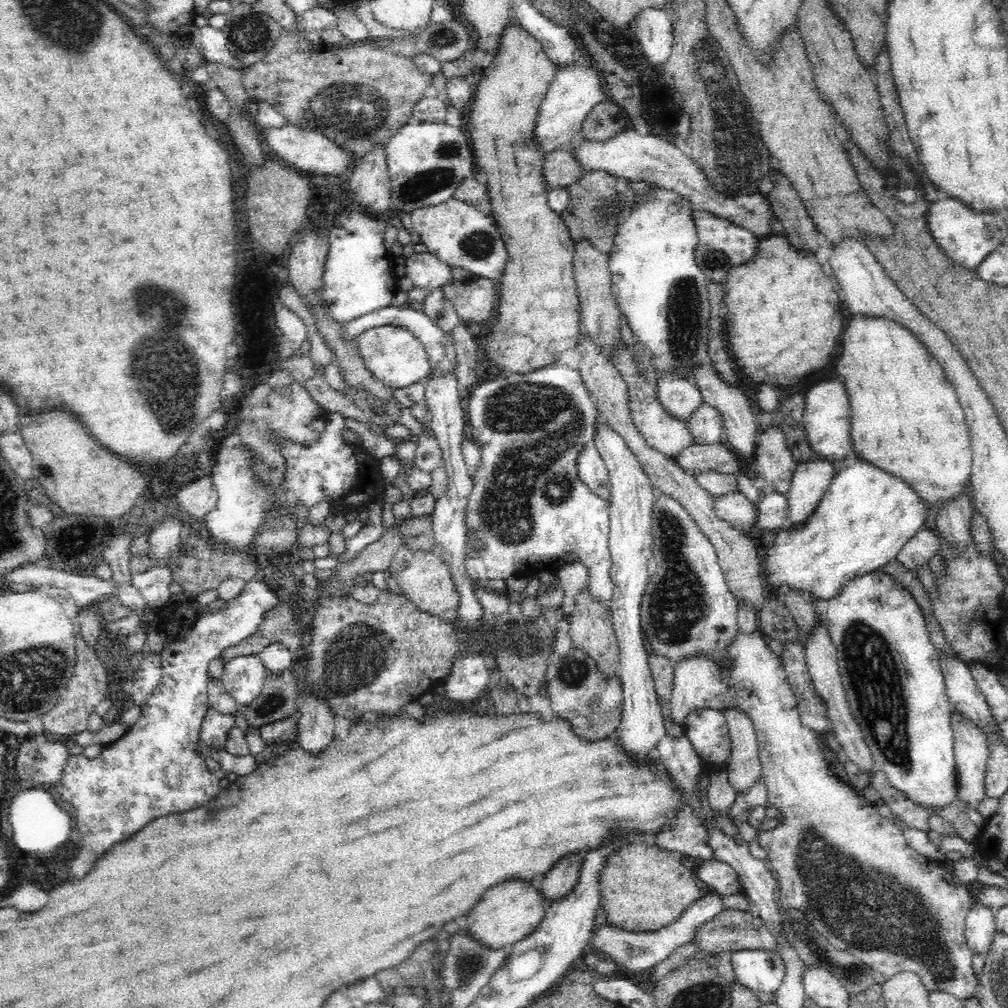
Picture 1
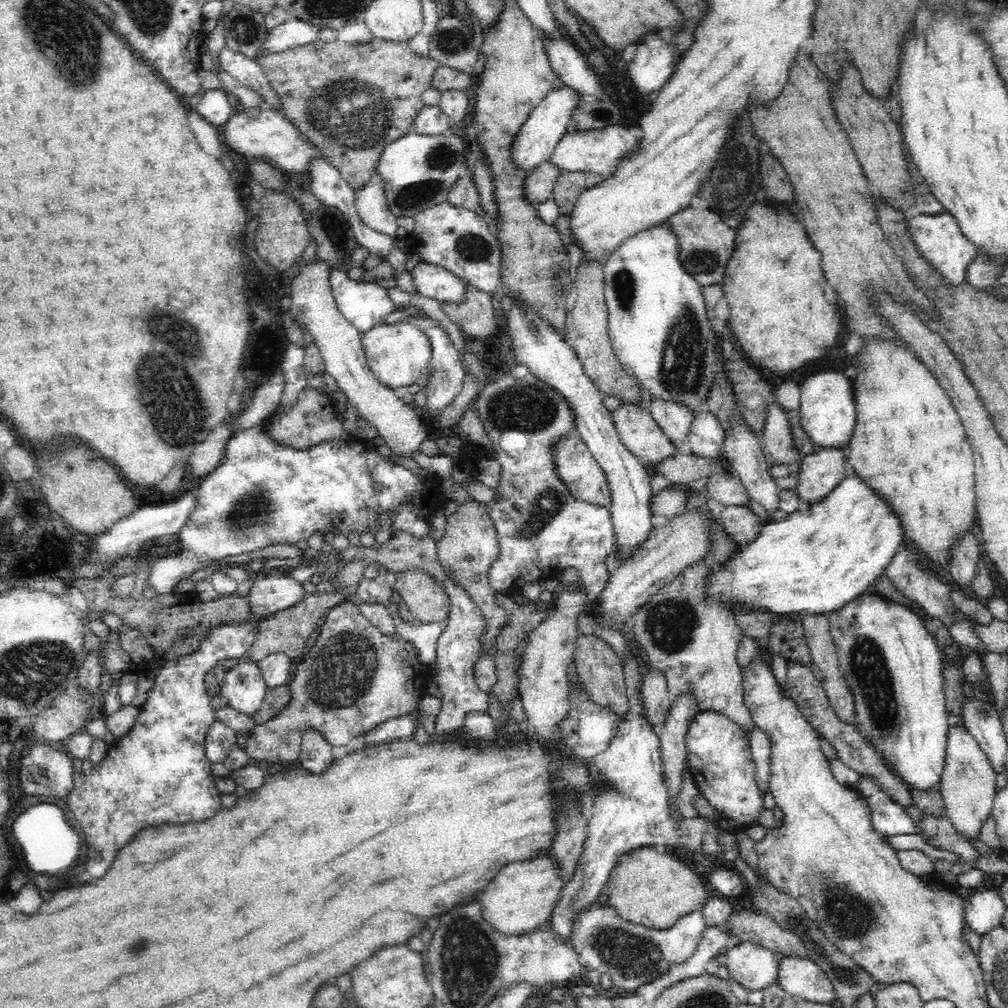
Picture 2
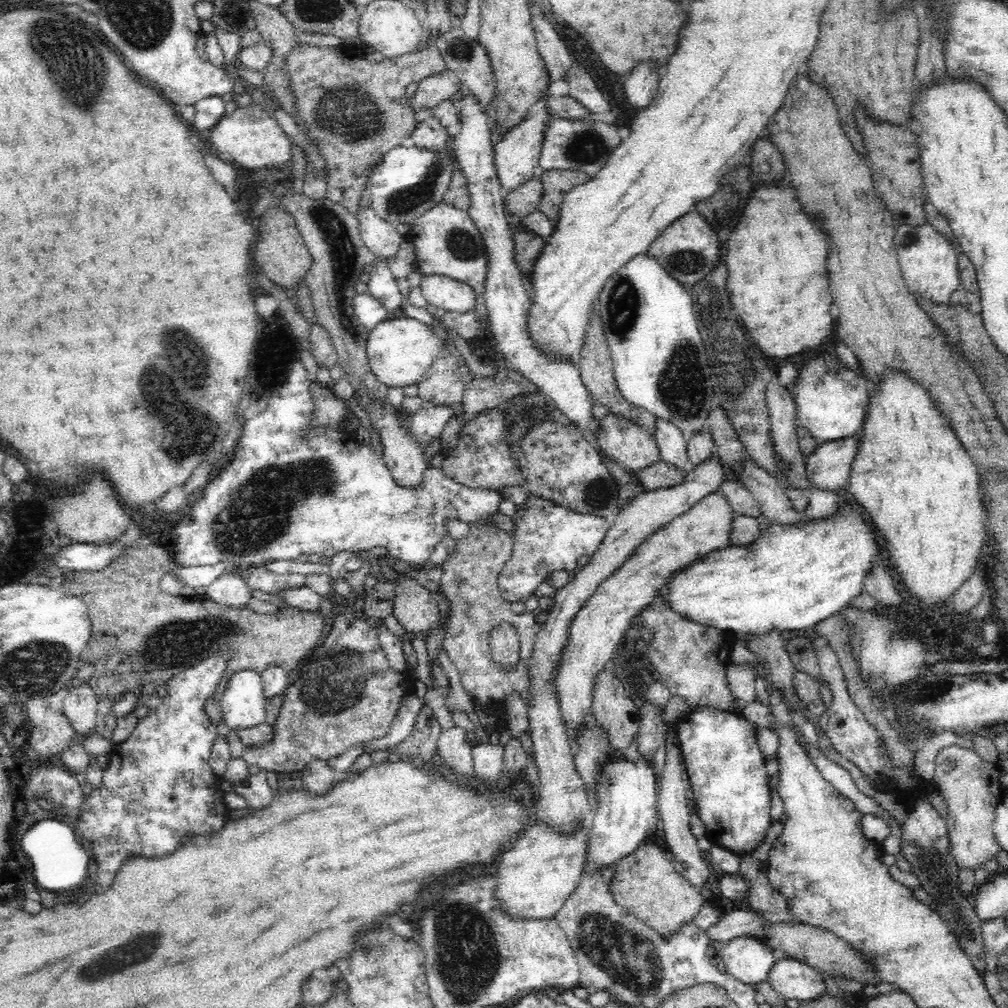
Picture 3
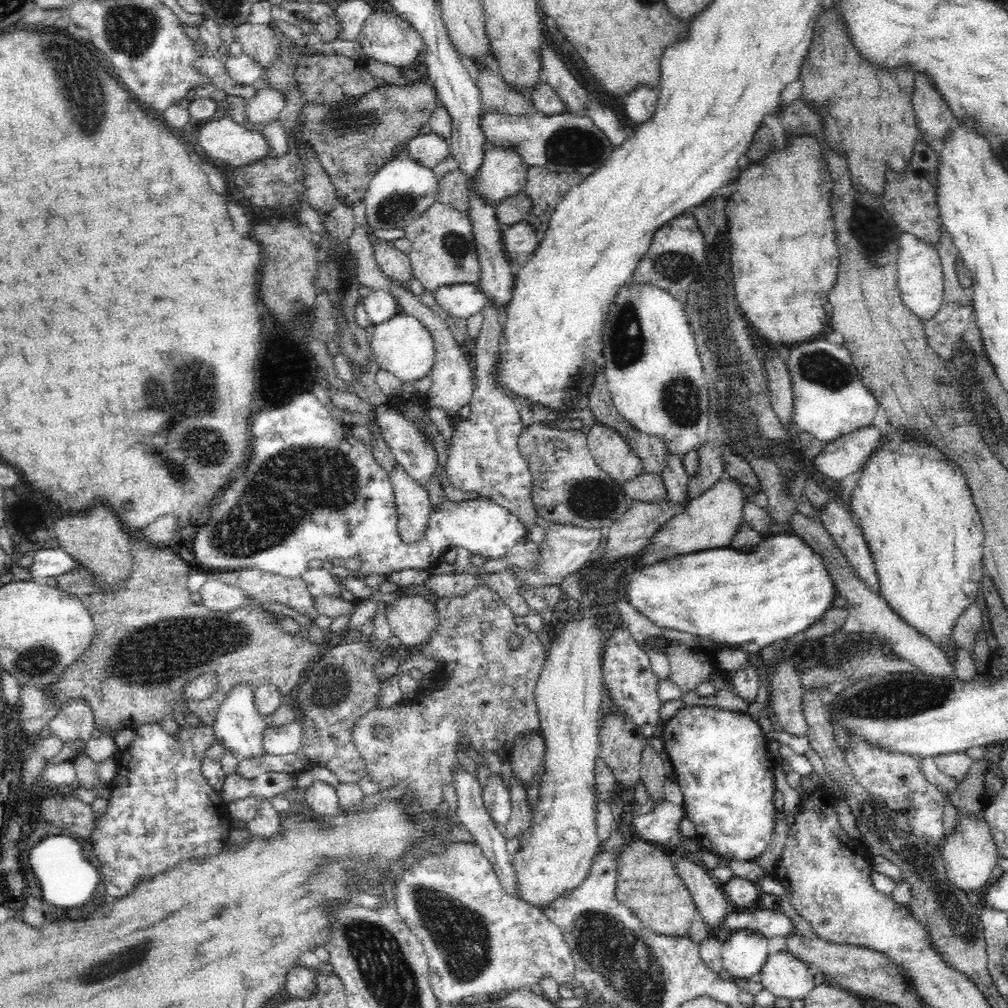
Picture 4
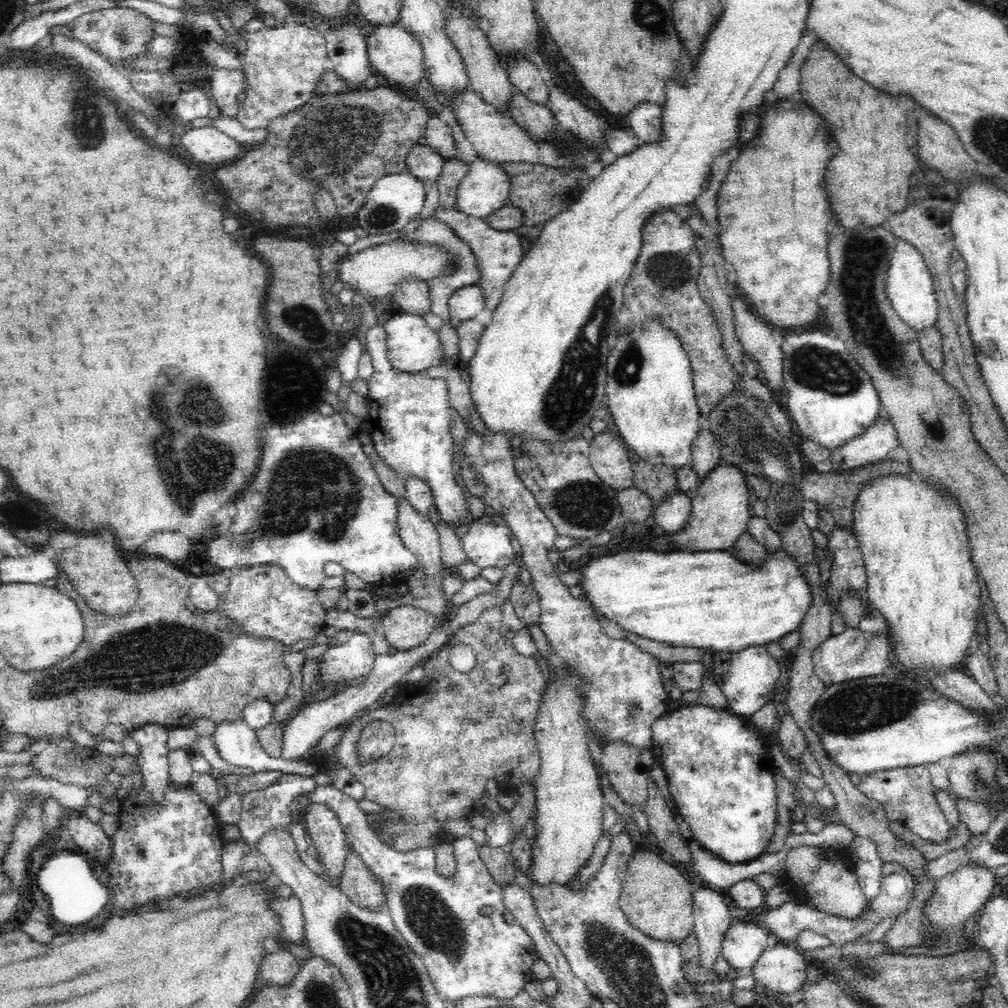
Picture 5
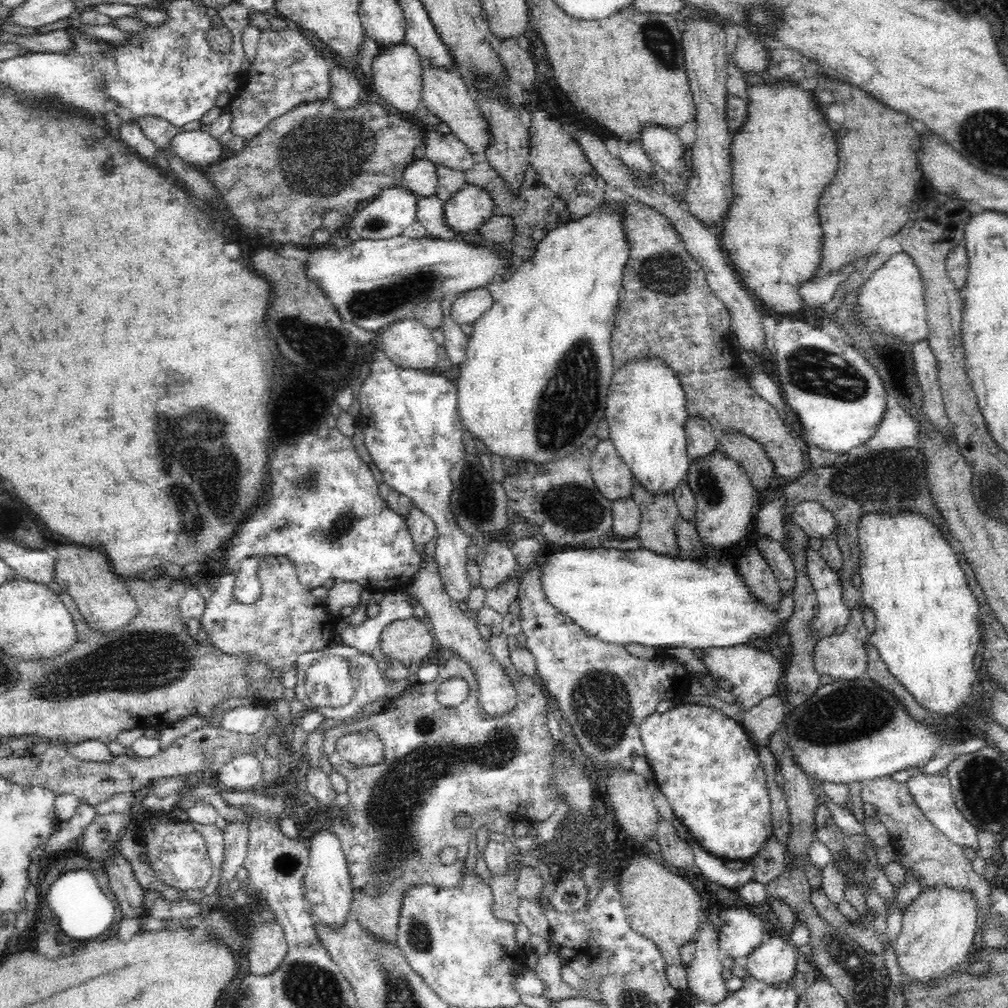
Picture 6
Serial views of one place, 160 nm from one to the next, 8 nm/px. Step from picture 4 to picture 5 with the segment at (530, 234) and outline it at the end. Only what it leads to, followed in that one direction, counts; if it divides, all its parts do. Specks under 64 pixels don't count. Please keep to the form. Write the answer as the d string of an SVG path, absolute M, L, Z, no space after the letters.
M441 205L434 210L434 215L448 221L455 228L456 233L470 243L472 250L476 253L480 271L483 272L481 282L478 285L486 300L484 318L487 320L500 305L501 297L505 292L506 281L512 276L512 273L527 253L524 250L524 245L522 245L520 233L518 233L517 229L509 231L496 230L490 226L486 217L473 217L460 211L460 209L444 208Z

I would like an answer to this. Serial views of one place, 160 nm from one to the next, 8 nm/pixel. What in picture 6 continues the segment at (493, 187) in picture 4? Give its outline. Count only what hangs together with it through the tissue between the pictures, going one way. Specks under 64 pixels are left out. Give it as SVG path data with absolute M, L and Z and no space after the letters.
M466 182L445 202L444 215L452 229L470 231L494 214L494 199L486 187Z

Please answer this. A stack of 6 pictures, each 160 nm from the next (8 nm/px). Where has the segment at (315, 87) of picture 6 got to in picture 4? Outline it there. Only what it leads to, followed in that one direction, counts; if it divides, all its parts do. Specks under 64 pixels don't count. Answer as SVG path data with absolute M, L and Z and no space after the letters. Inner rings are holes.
M244 23L235 30L235 38L240 42L243 52L260 61L262 69L277 57L275 32L264 23ZM264 74L260 76L256 89L259 90L255 98L245 101L246 118L256 126L266 122L277 120L280 109L285 105L284 97L276 93L276 90L269 90L265 83Z

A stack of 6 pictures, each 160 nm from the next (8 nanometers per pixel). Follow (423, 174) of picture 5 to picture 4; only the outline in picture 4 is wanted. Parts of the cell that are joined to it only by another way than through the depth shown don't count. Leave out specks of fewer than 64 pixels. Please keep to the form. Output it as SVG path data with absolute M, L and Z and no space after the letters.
M432 131L428 134L418 133L408 140L406 145L408 150L406 154L432 168L451 154L448 139Z

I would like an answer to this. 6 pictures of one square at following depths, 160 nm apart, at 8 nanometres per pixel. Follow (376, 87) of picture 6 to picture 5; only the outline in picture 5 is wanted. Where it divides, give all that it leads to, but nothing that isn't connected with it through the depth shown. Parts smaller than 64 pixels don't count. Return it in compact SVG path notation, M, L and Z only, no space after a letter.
M384 23L372 26L367 31L367 53L370 69L382 75L388 85L399 89L415 88L424 74L423 71L423 46L415 33L411 33L398 23Z

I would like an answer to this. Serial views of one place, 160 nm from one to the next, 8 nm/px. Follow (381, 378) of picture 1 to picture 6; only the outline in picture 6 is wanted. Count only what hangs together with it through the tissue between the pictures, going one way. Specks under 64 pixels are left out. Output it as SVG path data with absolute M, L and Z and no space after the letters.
M417 319L400 320L390 324L379 332L379 340L385 354L391 359L393 364L400 369L411 369L416 371L434 371L437 362L439 346L432 337L432 331Z

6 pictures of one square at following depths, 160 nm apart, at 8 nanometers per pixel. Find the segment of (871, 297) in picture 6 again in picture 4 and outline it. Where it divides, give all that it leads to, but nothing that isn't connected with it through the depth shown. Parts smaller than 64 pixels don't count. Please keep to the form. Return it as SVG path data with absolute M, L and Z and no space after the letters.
M900 231L897 256L898 288L904 305L918 318L931 320L940 311L944 299L944 271L938 252L938 244L920 239L909 232Z

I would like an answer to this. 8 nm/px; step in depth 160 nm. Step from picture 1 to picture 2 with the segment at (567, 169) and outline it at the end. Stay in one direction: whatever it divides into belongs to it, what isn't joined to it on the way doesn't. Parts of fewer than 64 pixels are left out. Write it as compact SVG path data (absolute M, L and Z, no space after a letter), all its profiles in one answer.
M550 161L541 162L529 172L524 184L524 195L535 204L552 197L553 188L562 176L562 171Z

